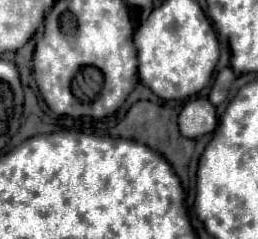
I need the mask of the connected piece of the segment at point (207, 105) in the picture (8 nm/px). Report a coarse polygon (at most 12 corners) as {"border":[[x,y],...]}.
{"border":[[206,97],[188,101],[178,115],[180,133],[212,133],[216,107]]}

